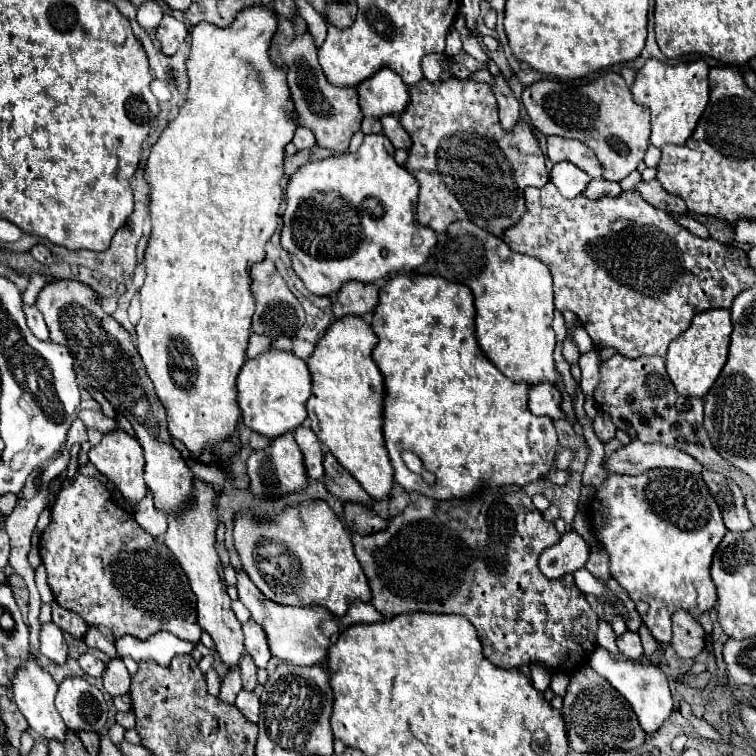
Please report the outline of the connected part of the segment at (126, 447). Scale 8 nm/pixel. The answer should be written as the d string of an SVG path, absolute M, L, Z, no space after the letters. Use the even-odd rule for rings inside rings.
M124 430L106 432L104 438L102 438L102 442L90 448L88 456L90 456L90 462L92 462L110 482L114 482L114 486L122 492L122 496L124 496L126 500L130 500L130 502L136 504L136 502L140 502L140 500L148 494L148 486L146 486L146 482L144 482L144 472L142 472L142 468L144 468L142 446L140 446L140 442L138 442L132 434L128 434L128 432L124 432Z

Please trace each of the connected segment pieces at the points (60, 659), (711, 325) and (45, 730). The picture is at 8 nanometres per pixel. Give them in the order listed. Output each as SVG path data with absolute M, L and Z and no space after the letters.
M42 624L40 630L40 652L56 664L64 664L68 658L68 644L62 636L62 630L54 624Z
M706 310L694 316L692 326L678 336L668 346L666 356L666 370L670 374L672 384L676 386L676 392L682 396L698 396L702 398L722 372L726 358L728 358L728 346L730 346L730 334L732 334L732 322L730 322L730 310Z
M30 654L28 660L22 664L22 668L16 670L16 676L12 680L12 692L14 692L14 702L18 704L20 712L26 716L30 728L34 728L42 738L46 740L62 740L64 742L64 734L66 734L66 724L62 722L56 706L54 706L54 696L58 692L58 684L54 682L54 678L38 664L38 660Z

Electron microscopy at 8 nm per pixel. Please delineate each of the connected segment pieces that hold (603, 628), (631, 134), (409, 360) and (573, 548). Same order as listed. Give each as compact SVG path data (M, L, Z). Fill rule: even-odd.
M604 620L598 622L596 640L598 640L598 644L600 644L602 648L606 648L608 652L612 652L612 654L620 654L618 648L616 648L616 634L614 634L614 630L612 630L612 626L610 626L608 622L604 622Z
M614 72L580 86L548 78L540 80L524 88L522 104L540 134L576 138L590 146L604 168L602 178L610 182L620 182L636 170L650 144L650 110L632 100L624 78Z
M398 274L392 280L386 282L384 288L380 288L380 304L374 310L374 320L372 328L378 336L378 344L372 350L372 358L382 372L384 378L384 406L382 406L382 432L384 432L384 442L388 450L390 464L394 468L394 482L398 482L404 490L408 492L418 492L436 500L450 500L450 498L470 498L476 496L484 488L492 486L524 486L528 482L534 482L548 474L554 466L556 458L556 428L548 416L534 416L528 410L528 386L526 384L516 384L508 380L480 350L476 336L474 336L474 302L472 302L472 292L464 284L456 284L450 280L444 280L442 276L430 276L430 274ZM402 450L412 450L420 456L424 468L436 476L436 484L428 486L424 480L420 480L418 474L410 472L406 464L400 458Z
M570 530L568 534L562 536L558 544L554 544L552 548L546 548L546 552L540 554L538 566L546 578L554 580L564 574L572 574L578 568L584 568L588 554L590 552L584 538Z

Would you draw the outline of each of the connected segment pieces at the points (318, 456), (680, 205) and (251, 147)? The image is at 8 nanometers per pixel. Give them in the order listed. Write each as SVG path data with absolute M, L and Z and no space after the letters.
M306 426L296 428L294 430L294 436L296 436L296 442L298 442L298 446L300 446L302 454L304 454L308 478L310 480L318 480L324 474L324 466L322 466L322 462L324 462L324 450L322 450L320 440Z
M640 180L636 184L636 190L642 194L642 198L646 202L650 202L654 208L660 208L660 210L666 210L666 212L674 212L674 214L686 214L688 208L686 204L674 196L674 194L668 194L660 184L658 180L650 180L650 182L644 182Z
M250 6L242 8L234 22L228 28L218 28L214 24L202 22L192 28L190 32L190 56L186 60L186 70L190 78L188 86L188 98L184 106L180 108L178 116L168 122L164 132L160 134L158 142L152 146L148 162L144 166L144 180L150 188L148 192L148 210L152 218L152 232L148 240L148 248L144 254L146 262L146 278L140 288L140 306L142 306L142 318L136 324L136 334L138 334L138 354L146 366L146 374L150 376L154 390L166 408L168 416L168 430L174 438L182 440L186 448L192 452L194 460L204 448L212 448L214 442L222 442L228 434L236 430L238 418L240 418L240 408L236 400L236 376L246 360L246 346L248 346L248 336L250 336L250 324L252 324L252 314L254 314L254 300L250 296L250 266L256 262L264 260L264 246L274 234L278 226L276 212L282 202L282 188L280 180L284 176L282 164L284 164L284 146L292 140L292 134L296 130L296 110L294 102L290 98L290 88L286 84L286 68L278 68L268 54L270 40L276 32L278 18L272 8L266 6Z

